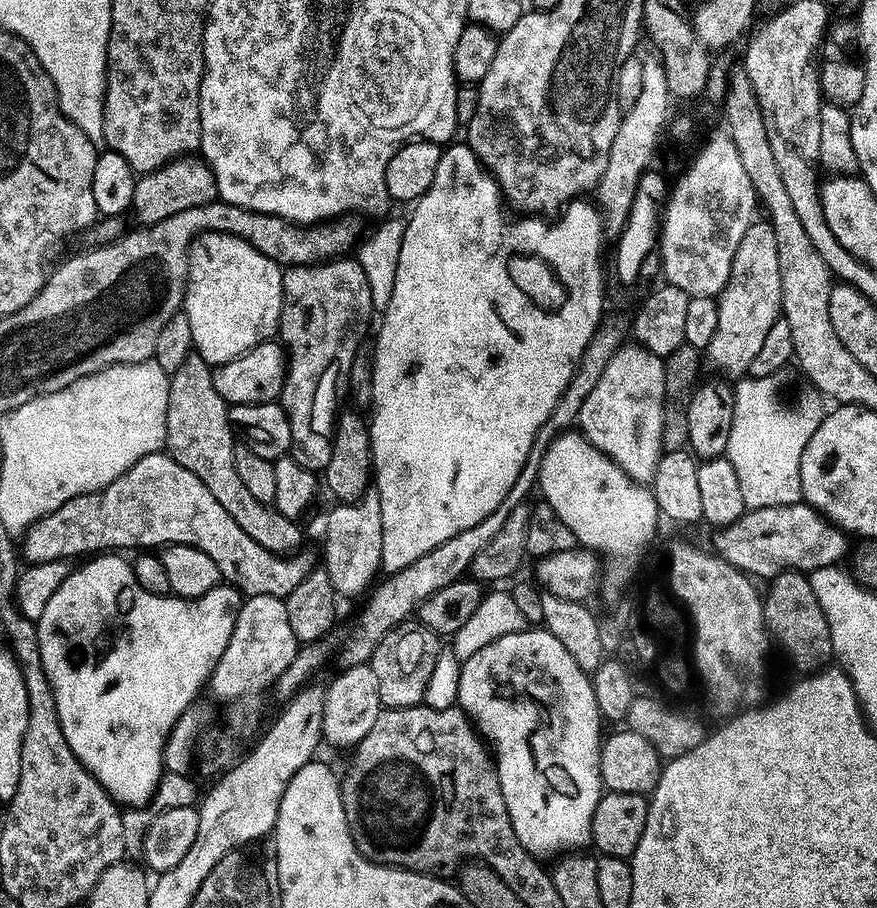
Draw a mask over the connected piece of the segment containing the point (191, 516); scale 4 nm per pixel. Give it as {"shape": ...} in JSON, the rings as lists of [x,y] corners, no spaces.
{"shape":[[[164,450],[146,454],[141,460],[134,462],[134,466],[130,466],[130,470],[123,472],[114,483],[106,485],[101,491],[87,492],[85,496],[75,496],[74,499],[63,504],[58,510],[54,510],[48,516],[43,516],[37,524],[34,524],[31,528],[27,529],[23,539],[24,538],[24,544],[22,540],[22,552],[25,557],[27,557],[26,555],[29,556],[29,561],[31,561],[32,564],[73,558],[72,556],[76,555],[80,555],[80,558],[84,558],[89,554],[104,554],[109,550],[120,550],[116,548],[156,550],[161,546],[167,546],[169,544],[185,544],[186,546],[194,546],[198,550],[202,550],[202,554],[210,554],[210,558],[214,558],[214,562],[218,566],[221,577],[223,577],[231,587],[240,589],[245,597],[278,596],[286,598],[290,594],[290,590],[294,590],[294,586],[298,586],[298,582],[302,582],[300,570],[298,570],[298,576],[288,576],[288,574],[286,574],[286,576],[282,576],[282,578],[272,578],[272,580],[270,580],[270,578],[268,578],[268,576],[270,576],[270,574],[268,574],[268,572],[270,572],[270,560],[266,558],[266,549],[262,546],[258,546],[258,542],[254,542],[254,538],[250,538],[250,534],[246,534],[246,530],[242,530],[242,526],[238,526],[238,522],[234,522],[234,518],[230,518],[230,514],[226,514],[226,509],[220,505],[218,498],[214,498],[214,494],[210,494],[210,490],[206,490],[206,486],[202,486],[202,482],[197,476],[190,474],[190,470],[186,470],[186,466],[182,466]]]}

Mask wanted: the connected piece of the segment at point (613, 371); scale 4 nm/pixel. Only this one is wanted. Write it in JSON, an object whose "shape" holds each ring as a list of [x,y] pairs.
{"shape":[[[635,342],[621,346],[576,417],[579,431],[587,440],[607,454],[631,480],[643,485],[654,478],[664,453],[661,442],[666,398],[664,372],[663,357]]]}

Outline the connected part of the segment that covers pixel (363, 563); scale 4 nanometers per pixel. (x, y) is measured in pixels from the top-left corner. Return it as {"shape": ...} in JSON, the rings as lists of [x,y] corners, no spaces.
{"shape":[[[368,490],[353,504],[337,503],[324,524],[324,560],[322,567],[341,597],[367,593],[381,571],[382,506],[375,490]]]}

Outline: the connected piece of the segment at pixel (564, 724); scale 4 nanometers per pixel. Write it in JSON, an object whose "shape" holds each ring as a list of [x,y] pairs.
{"shape":[[[525,630],[518,634],[506,634],[506,638],[498,638],[494,642],[490,642],[490,646],[482,646],[482,650],[478,650],[478,654],[474,654],[469,660],[461,663],[457,701],[464,715],[472,721],[476,731],[487,741],[494,753],[498,782],[502,786],[502,798],[506,798],[506,810],[510,814],[514,834],[518,834],[518,842],[522,842],[524,849],[537,858],[552,855],[555,857],[557,854],[568,854],[573,850],[583,849],[580,847],[584,843],[587,845],[592,839],[594,810],[602,795],[600,782],[600,746],[602,743],[600,724],[602,725],[602,717],[598,710],[598,702],[594,698],[589,673],[583,672],[578,666],[578,662],[574,662],[574,658],[570,658],[566,646],[562,646],[562,642],[558,642],[558,638],[554,638],[554,634],[550,634],[547,630]]]}

